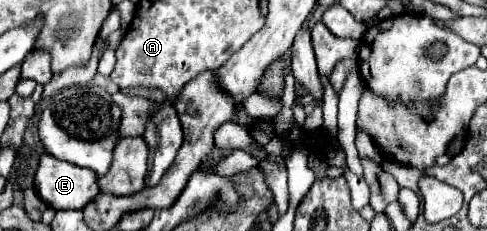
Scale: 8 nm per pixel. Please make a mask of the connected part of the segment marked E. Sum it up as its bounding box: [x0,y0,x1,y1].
[33,152,99,210]

